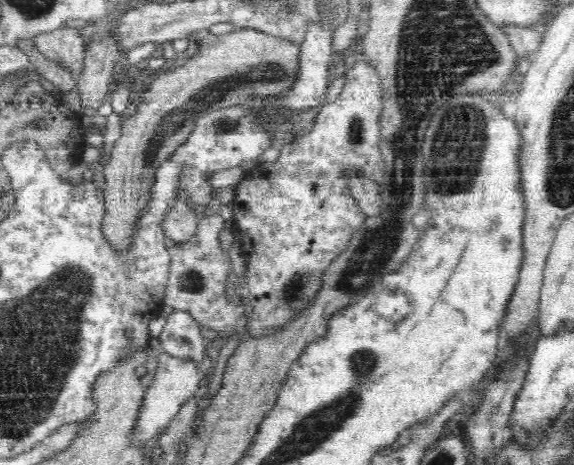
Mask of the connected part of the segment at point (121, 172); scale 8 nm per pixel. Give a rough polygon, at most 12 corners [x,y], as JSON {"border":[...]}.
{"border":[[204,32],[153,75],[101,167],[104,235],[127,246],[156,167],[193,119],[282,93],[298,45]]}

